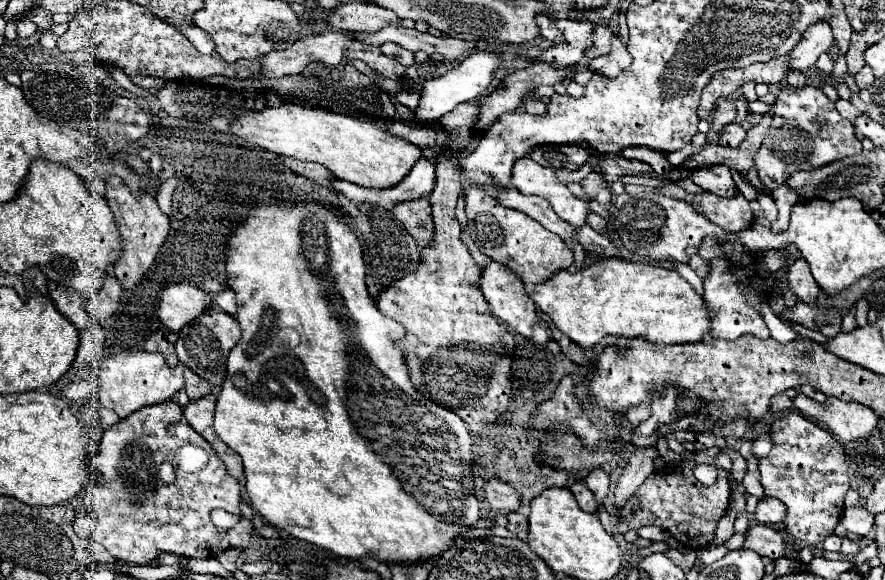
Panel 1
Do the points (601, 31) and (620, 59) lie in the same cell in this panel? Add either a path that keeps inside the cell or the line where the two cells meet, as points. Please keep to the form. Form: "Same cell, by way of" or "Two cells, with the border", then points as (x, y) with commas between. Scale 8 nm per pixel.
Two cells, with the border (589, 59), (594, 59), (598, 56), (609, 54), (612, 49), (613, 37), (616, 35)

